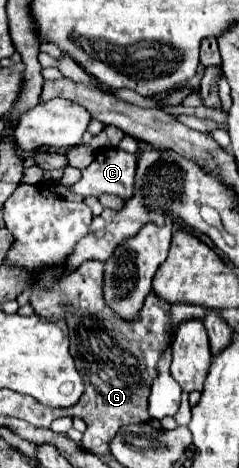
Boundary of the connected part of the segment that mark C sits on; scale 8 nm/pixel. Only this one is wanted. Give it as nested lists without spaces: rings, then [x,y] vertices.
[[[100,148],[94,162],[82,170],[82,178],[74,184],[74,192],[80,196],[114,194],[124,202],[134,194],[136,154],[128,154],[120,148]]]

